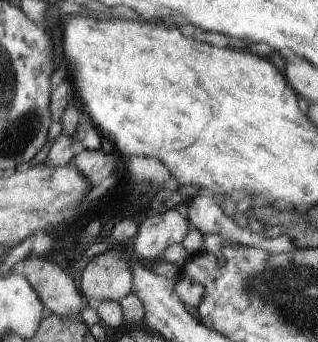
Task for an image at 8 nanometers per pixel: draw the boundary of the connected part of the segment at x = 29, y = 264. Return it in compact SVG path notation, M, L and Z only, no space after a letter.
M26 258L19 266L20 272L38 295L47 314L79 319L84 298L73 279L55 263L40 258Z

